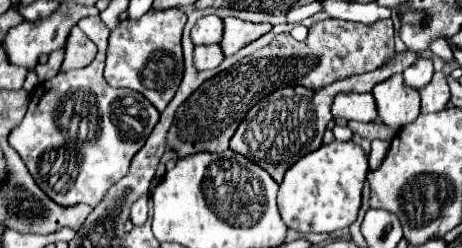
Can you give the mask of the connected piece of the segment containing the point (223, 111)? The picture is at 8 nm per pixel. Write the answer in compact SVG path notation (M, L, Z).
M325 19L319 23L313 23L309 27L309 35L305 41L295 41L291 35L277 35L269 45L263 49L255 51L253 55L241 59L235 63L231 69L221 71L213 79L205 81L175 113L175 121L167 133L167 149L175 151L179 157L185 155L195 155L195 153L223 153L229 147L229 139L233 137L237 125L241 119L247 115L247 111L261 101L265 95L271 91L283 89L283 87L311 87L311 89L323 89L331 85L337 79L345 79L351 75L375 71L381 65L385 65L391 57L395 55L393 51L393 21L391 19L381 19L379 23L373 25L363 25L363 23L351 23L351 21L341 21L341 19Z

